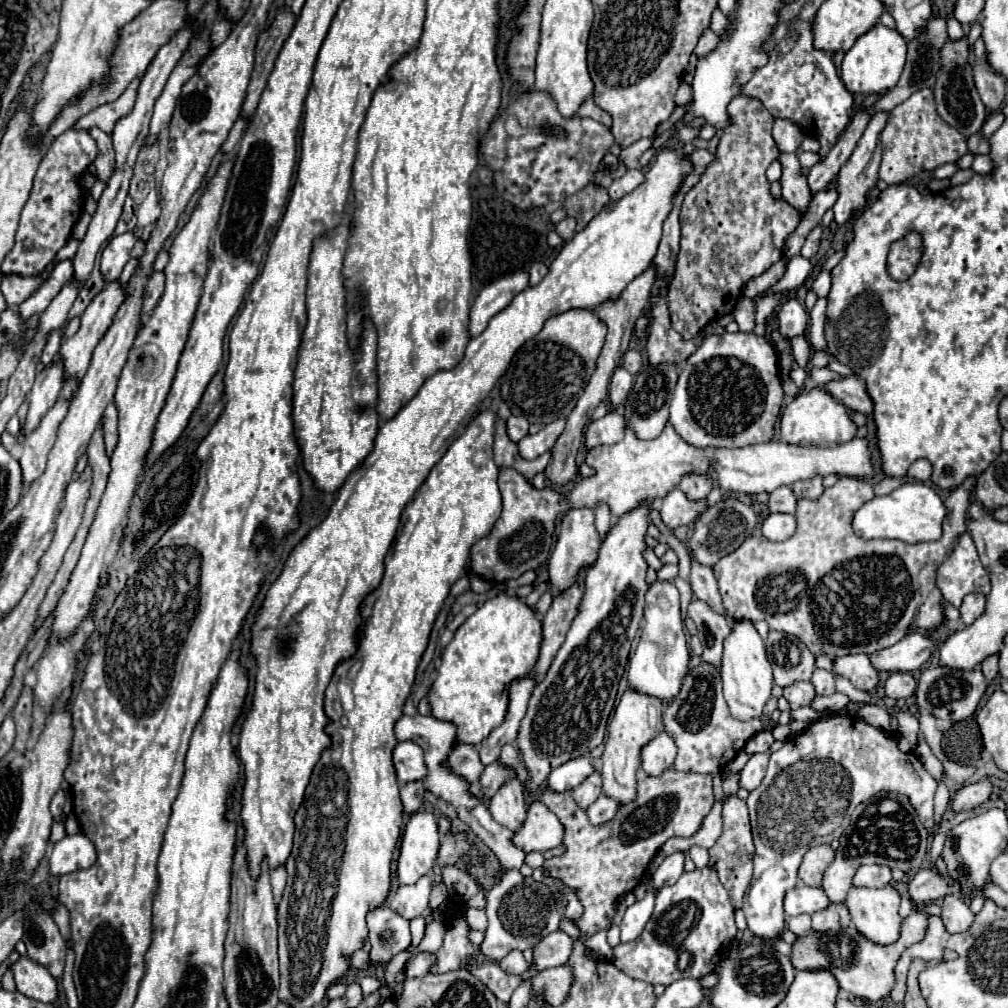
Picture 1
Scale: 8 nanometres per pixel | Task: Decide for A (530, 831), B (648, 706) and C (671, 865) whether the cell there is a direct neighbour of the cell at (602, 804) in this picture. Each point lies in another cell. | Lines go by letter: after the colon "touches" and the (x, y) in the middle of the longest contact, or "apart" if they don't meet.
A: apart
B: touches (612, 797)
C: apart

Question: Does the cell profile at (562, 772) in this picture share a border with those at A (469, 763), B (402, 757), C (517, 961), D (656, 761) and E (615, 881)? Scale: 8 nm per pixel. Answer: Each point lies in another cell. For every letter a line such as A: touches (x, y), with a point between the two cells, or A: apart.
A: apart
B: apart
C: apart
D: apart
E: touches (558, 792)

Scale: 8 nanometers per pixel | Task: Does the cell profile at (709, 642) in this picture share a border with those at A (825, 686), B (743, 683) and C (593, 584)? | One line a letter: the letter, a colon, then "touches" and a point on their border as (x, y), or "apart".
A: apart
B: touches (722, 643)
C: apart

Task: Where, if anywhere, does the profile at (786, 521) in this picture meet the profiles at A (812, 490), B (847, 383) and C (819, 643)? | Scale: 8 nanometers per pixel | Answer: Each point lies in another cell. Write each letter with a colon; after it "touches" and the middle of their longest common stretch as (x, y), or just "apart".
A: apart
B: apart
C: touches (785, 539)

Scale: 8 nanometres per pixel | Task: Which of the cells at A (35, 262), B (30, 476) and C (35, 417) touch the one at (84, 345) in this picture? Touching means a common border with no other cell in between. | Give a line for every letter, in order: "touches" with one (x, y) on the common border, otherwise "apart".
A: apart
B: touches (73, 378)
C: touches (62, 367)

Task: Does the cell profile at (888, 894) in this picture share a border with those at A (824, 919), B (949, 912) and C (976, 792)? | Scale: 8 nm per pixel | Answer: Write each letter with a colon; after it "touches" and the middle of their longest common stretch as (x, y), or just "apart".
A: touches (849, 911)
B: apart
C: apart

